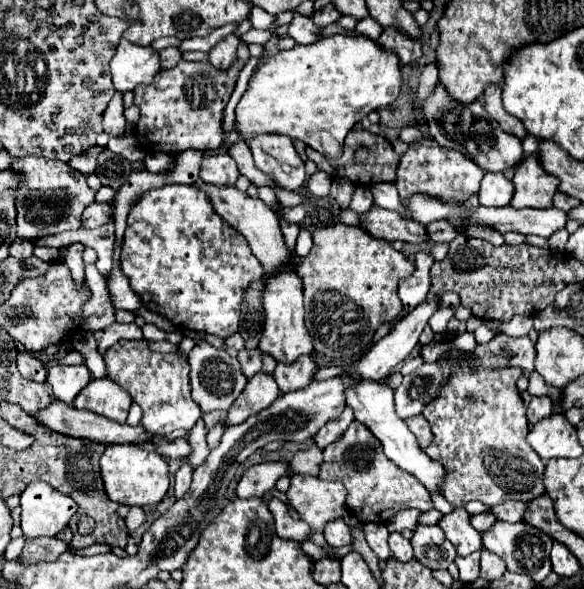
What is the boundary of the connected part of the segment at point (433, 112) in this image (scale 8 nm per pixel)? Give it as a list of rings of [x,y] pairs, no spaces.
[[[436,84],[434,94],[422,104],[422,116],[430,124],[430,134],[440,146],[464,152],[464,156],[476,162],[484,172],[504,172],[520,162],[520,156],[524,154],[522,142],[504,132],[500,124],[484,112],[484,104],[480,100],[472,104],[458,104],[446,94],[442,84]]]

